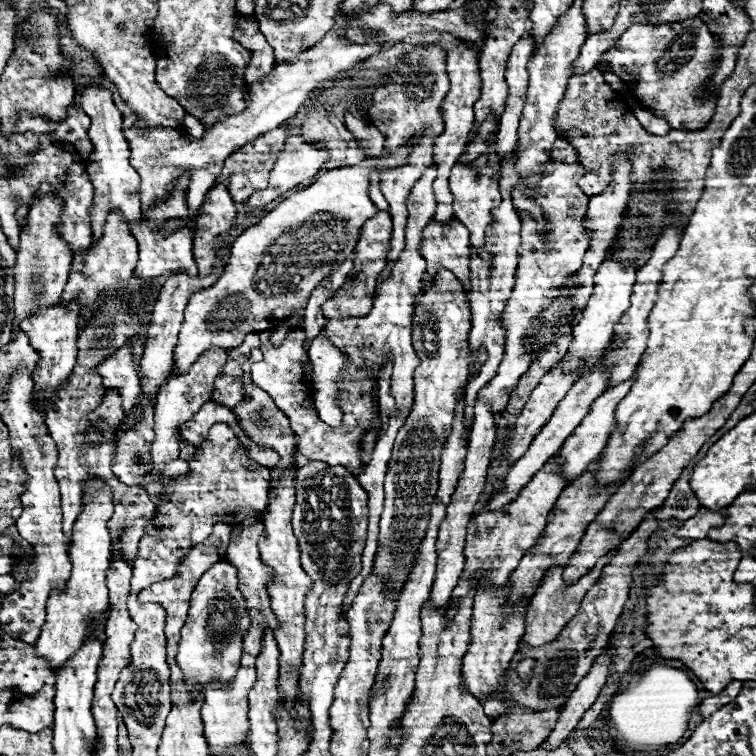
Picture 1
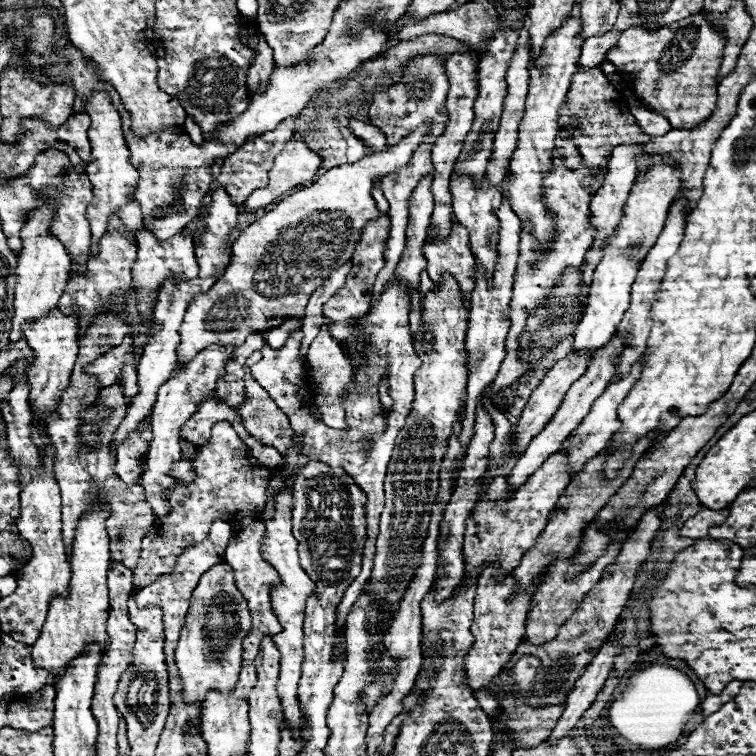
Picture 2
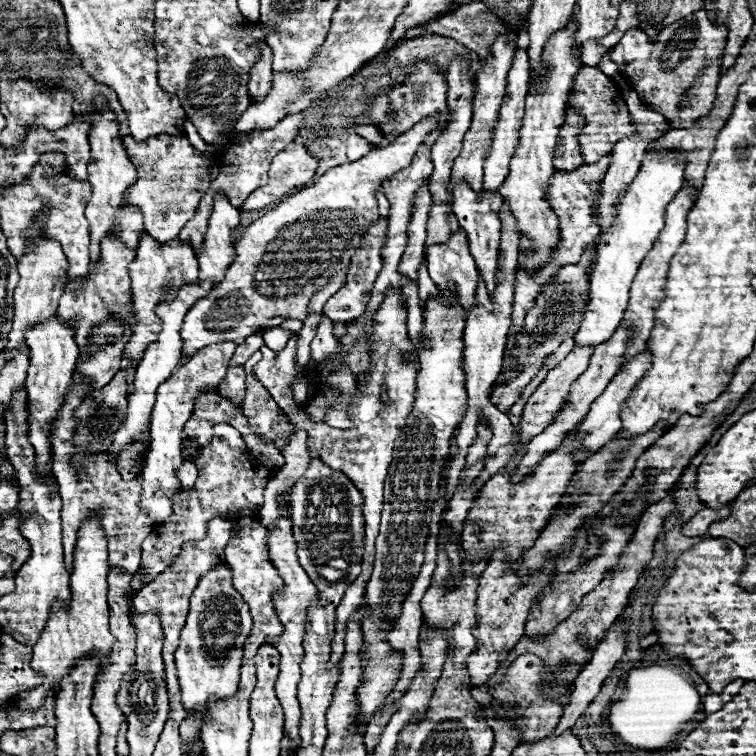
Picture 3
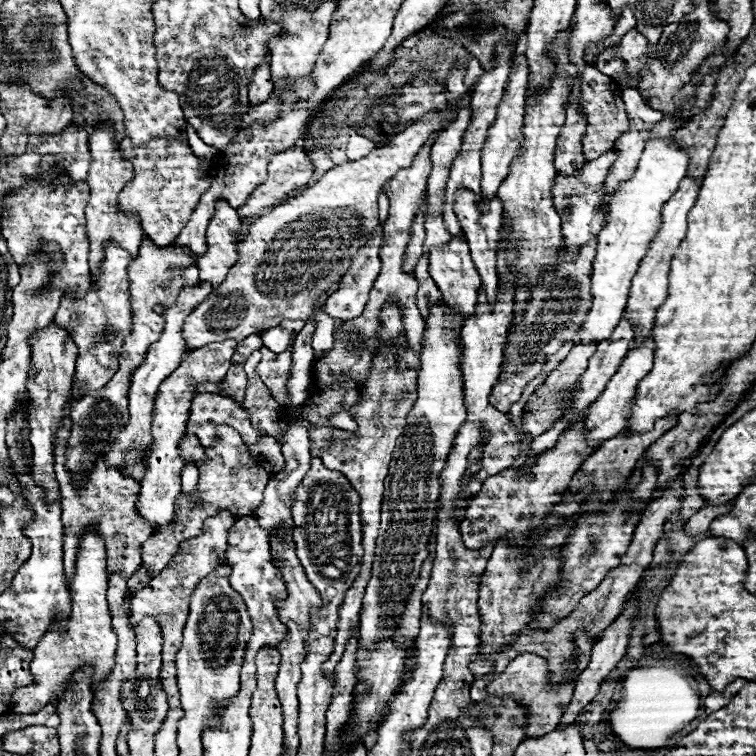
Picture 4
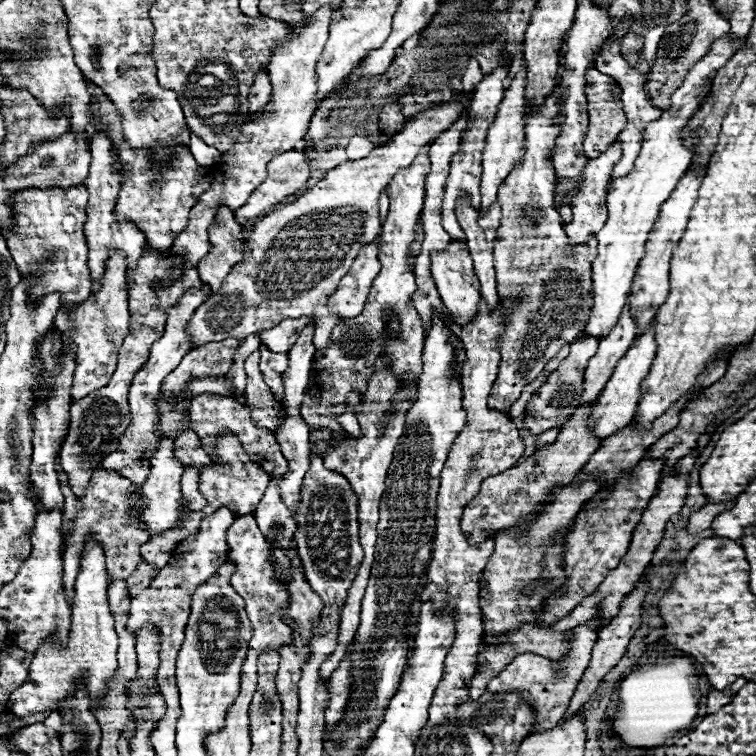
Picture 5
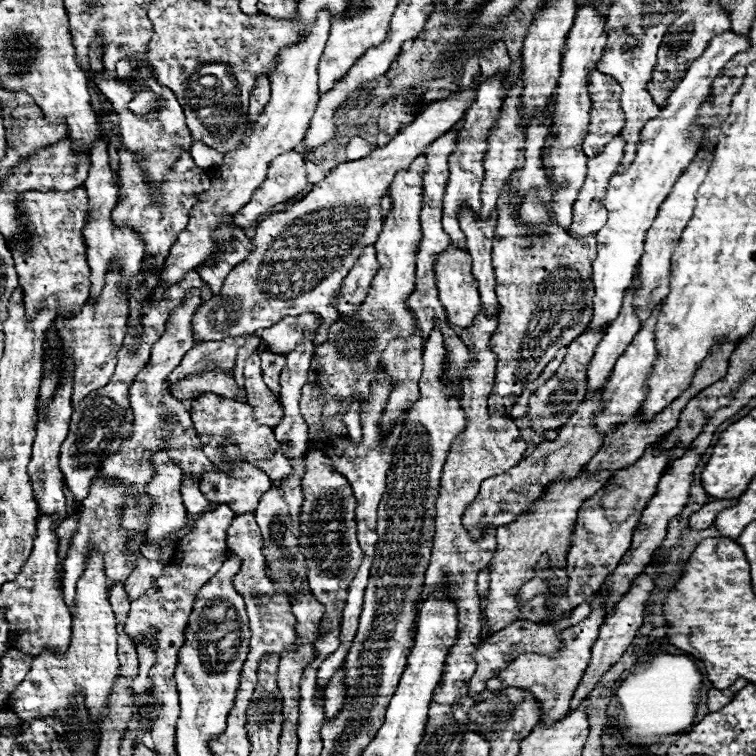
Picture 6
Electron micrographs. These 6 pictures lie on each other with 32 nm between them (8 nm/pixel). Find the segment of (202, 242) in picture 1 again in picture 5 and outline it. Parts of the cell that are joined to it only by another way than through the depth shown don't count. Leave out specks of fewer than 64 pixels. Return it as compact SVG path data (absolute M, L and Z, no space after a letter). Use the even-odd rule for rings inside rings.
M220 208L216 214L216 224L208 228L208 238L212 240L212 252L204 256L198 264L200 280L212 286L212 292L220 290L222 280L228 276L230 268L242 260L244 234L242 226L236 222L236 214L230 208Z

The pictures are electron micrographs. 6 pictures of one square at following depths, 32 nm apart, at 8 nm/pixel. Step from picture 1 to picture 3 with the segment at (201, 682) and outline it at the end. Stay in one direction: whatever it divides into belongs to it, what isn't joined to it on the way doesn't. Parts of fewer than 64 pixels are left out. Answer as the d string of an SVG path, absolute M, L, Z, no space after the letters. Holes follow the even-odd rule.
M222 564L212 568L208 574L202 576L190 598L190 612L186 618L186 626L182 628L180 634L180 646L176 650L176 668L180 678L182 704L186 708L196 710L194 716L188 716L180 726L180 736L184 744L190 744L200 736L208 698L212 694L224 698L236 692L242 664L242 648L250 630L252 618L248 612L248 604L242 600L240 592L236 592L236 588L232 586L230 566Z

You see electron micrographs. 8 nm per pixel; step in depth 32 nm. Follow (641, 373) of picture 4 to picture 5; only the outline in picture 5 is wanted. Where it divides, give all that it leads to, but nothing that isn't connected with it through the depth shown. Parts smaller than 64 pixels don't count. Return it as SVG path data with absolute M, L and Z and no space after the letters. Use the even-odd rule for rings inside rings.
M654 322L650 324L648 332L638 336L634 346L628 348L624 358L618 362L612 378L608 380L606 388L598 396L598 400L592 408L592 420L588 420L588 426L592 428L592 436L600 436L600 440L604 440L608 436L614 436L620 428L630 424L630 420L634 416L634 408L640 400L640 382L648 376L648 372L652 368L652 360L656 356L656 342L654 342L652 330L654 330Z

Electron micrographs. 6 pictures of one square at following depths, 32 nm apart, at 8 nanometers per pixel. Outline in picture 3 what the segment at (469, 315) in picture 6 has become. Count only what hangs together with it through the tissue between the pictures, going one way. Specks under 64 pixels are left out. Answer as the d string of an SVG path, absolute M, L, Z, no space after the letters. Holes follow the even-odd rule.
M458 228L446 244L432 244L426 250L430 278L438 288L446 288L448 280L456 284L456 298L466 312L472 310L474 290L478 286L478 270L468 252L468 236Z

